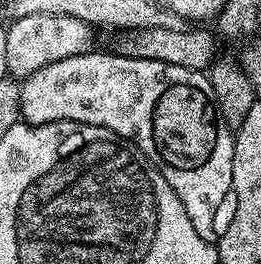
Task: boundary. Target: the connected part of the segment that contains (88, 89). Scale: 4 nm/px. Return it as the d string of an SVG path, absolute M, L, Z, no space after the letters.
M91 49L75 57L63 57L63 61L51 61L51 65L35 69L35 73L21 83L20 118L34 127L55 121L99 125L103 129L111 129L111 133L119 133L119 137L131 139L159 169L167 185L175 189L179 201L183 201L183 209L187 209L187 217L191 217L191 225L195 225L195 233L216 244L219 238L217 214L233 189L231 157L234 132L229 130L219 113L215 89L211 89L208 74L154 59L138 59L132 54L112 55L109 51L97 50Z

